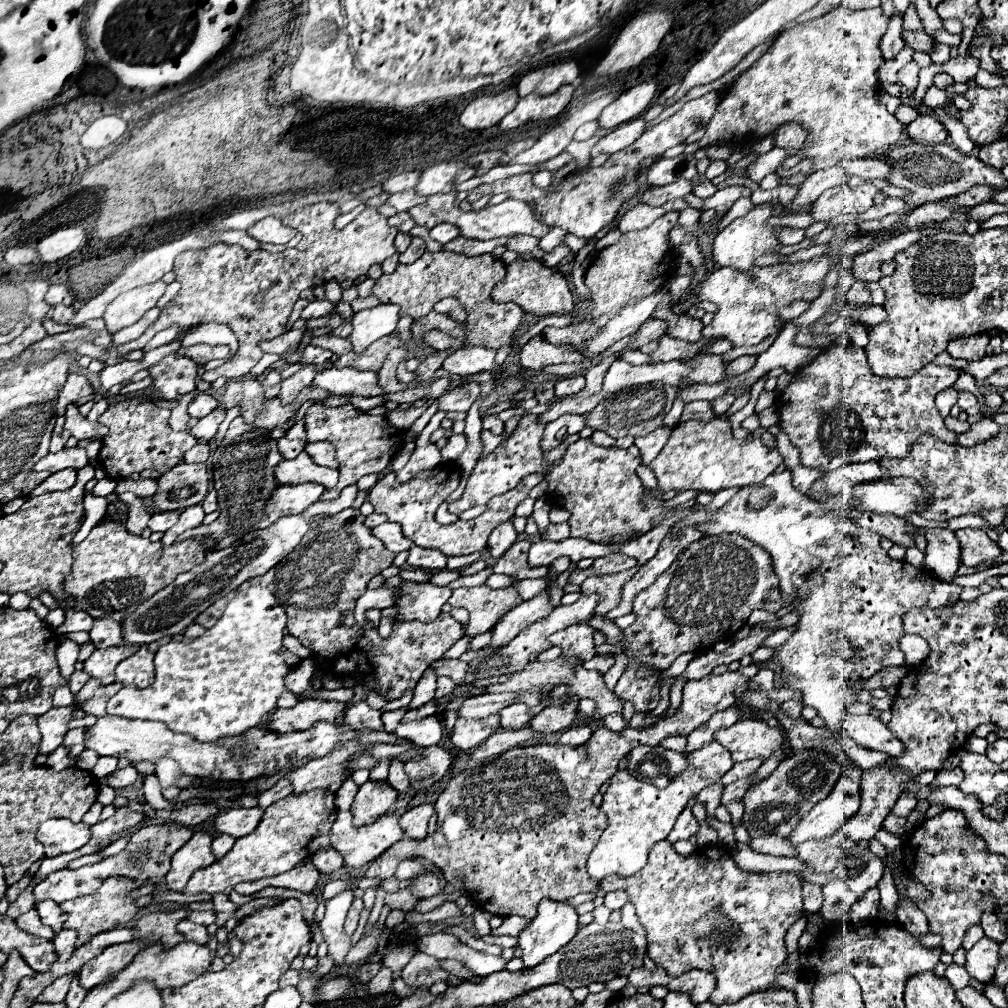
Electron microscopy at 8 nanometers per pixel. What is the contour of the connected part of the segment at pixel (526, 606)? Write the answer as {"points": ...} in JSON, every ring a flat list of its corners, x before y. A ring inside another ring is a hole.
{"points":[[538,594,532,600,522,602,492,628,492,640,488,646,484,646,484,650,498,650,498,648,506,646,522,630,526,630,536,620,548,616,550,612,552,612,552,608,548,602,548,594]]}

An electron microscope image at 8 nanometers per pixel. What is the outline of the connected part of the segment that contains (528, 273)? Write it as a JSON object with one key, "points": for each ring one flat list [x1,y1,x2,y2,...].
{"points":[[530,260,530,262,514,262,506,266,508,274,502,282,498,282,492,290,492,298,496,302,514,302,518,304,524,312,534,314,534,316,562,316,562,314,572,314,576,310,576,302,572,292,568,290,566,278,560,272,552,272,550,268,542,266,540,260]]}

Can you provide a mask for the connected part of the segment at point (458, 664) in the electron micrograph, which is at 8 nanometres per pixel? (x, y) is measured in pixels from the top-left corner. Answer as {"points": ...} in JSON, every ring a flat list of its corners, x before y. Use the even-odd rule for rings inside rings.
{"points":[[438,660,432,666,436,668,436,674,438,676,448,676,456,684,462,684,464,678,466,678,466,674,468,674,468,664,462,662,462,660,446,660,446,662]]}

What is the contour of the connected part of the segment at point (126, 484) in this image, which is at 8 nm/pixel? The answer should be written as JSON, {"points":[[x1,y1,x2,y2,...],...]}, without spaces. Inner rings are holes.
{"points":[[140,478,140,480,120,480,116,490,118,496,124,492,132,492,138,498,150,498,156,492,156,480,154,478]]}

